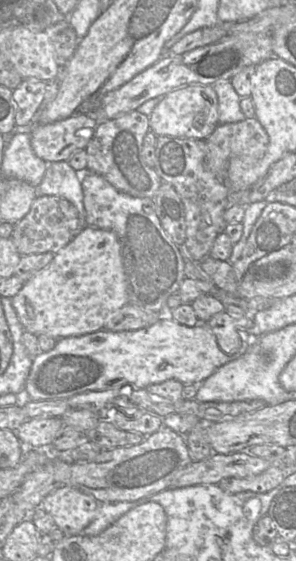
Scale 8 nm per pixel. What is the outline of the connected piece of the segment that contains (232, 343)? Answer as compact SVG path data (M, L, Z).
M224 311L212 316L206 325L215 334L221 350L226 354L234 354L241 345L237 329L250 329L253 322L252 316L232 316Z

